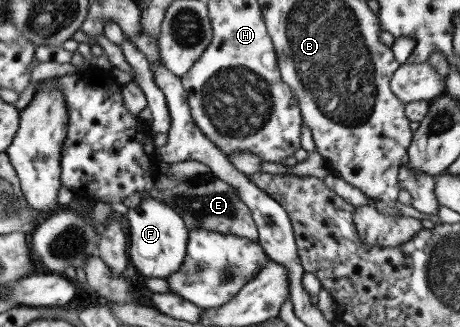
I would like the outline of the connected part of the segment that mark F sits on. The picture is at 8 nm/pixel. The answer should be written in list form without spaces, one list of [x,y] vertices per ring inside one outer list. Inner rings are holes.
[[[150,197],[142,199],[140,205],[134,209],[130,208],[122,220],[129,242],[127,256],[137,268],[138,274],[166,279],[180,270],[186,258],[190,230],[174,208]]]

